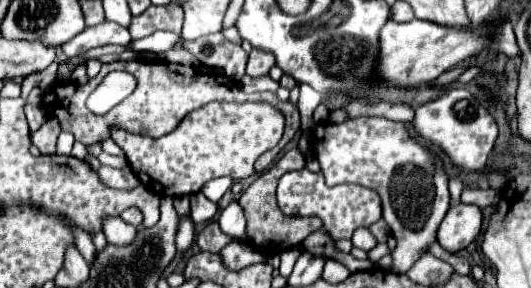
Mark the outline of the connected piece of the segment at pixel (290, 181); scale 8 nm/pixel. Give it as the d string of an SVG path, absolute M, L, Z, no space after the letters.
M309 169L291 171L285 173L279 179L277 187L277 203L279 209L287 215L317 215L323 221L323 227L329 231L329 235L339 239L349 239L357 227L369 227L375 221L381 219L381 199L377 191L371 191L361 185L325 185L323 173L313 173Z

